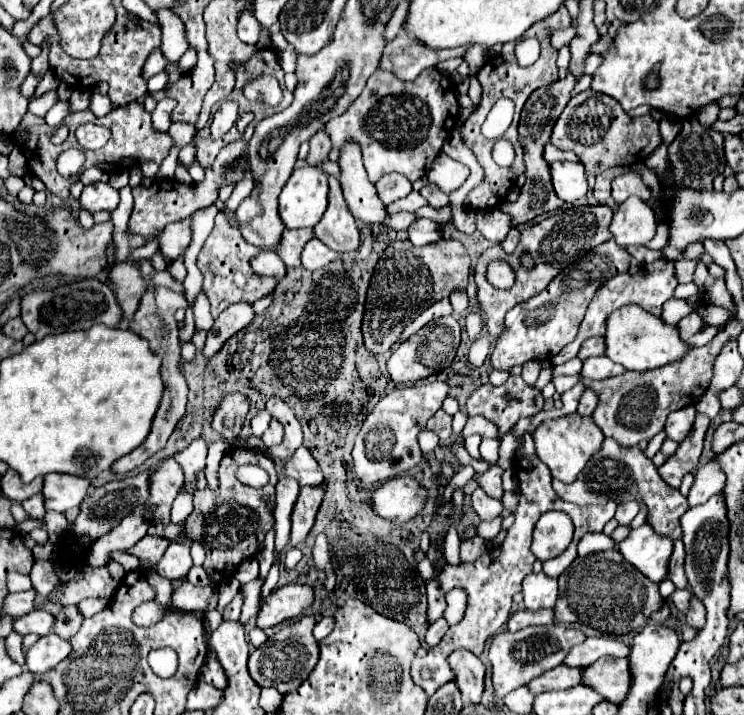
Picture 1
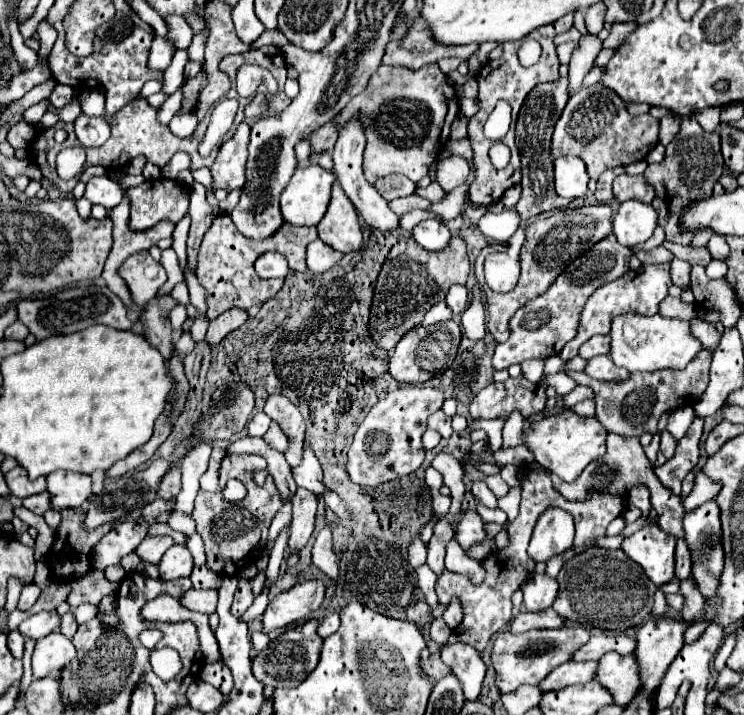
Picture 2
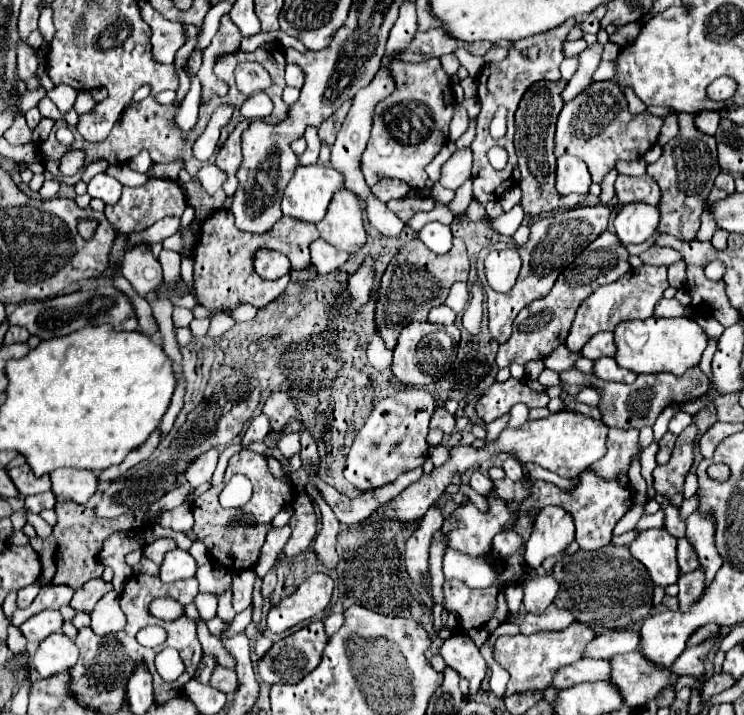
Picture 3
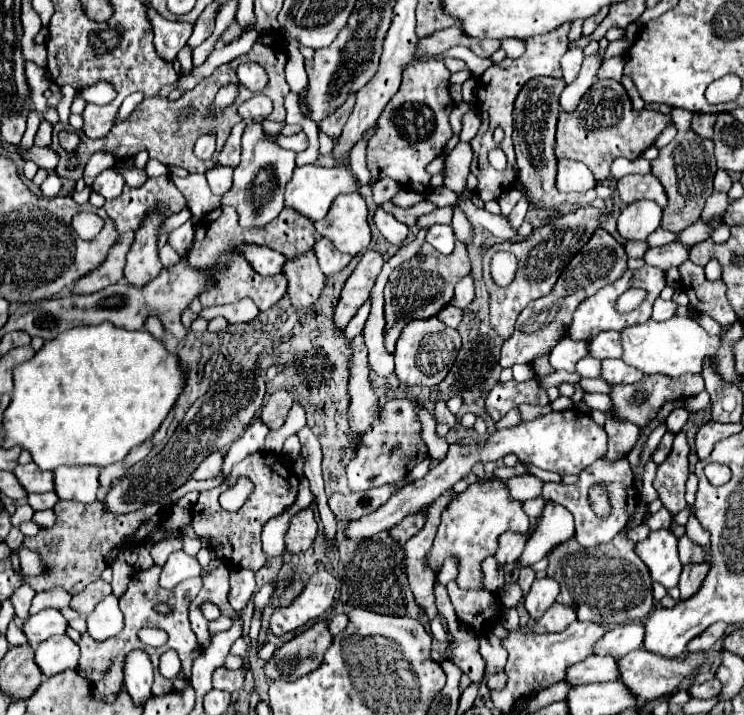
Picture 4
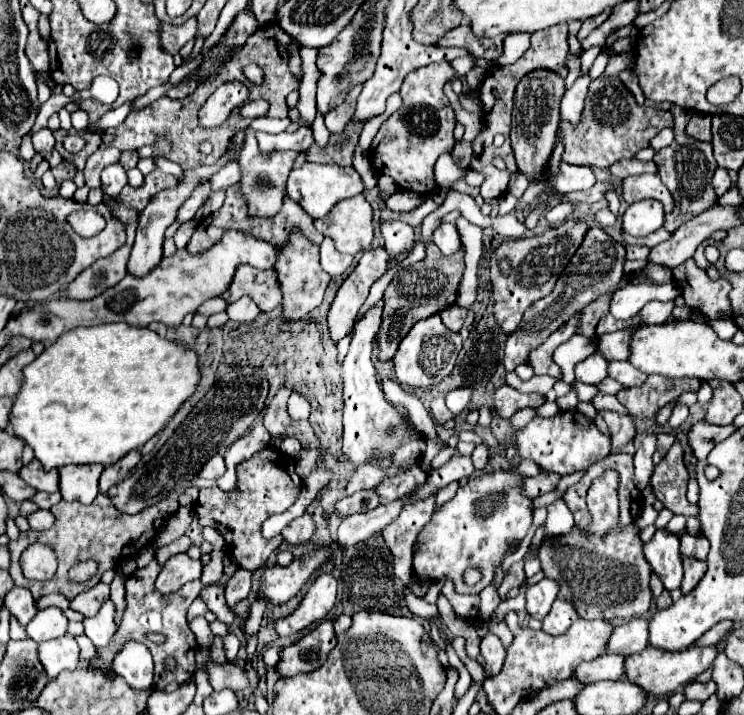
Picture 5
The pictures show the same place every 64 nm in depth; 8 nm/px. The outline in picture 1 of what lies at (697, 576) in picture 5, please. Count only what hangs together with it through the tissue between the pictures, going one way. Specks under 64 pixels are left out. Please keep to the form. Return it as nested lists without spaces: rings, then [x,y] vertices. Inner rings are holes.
[[[692,598],[690,610],[688,610],[688,614],[686,614],[686,622],[688,622],[692,628],[696,628],[696,630],[700,630],[700,628],[704,626],[704,622],[706,622],[706,610],[704,610],[704,606],[700,604],[698,598]]]

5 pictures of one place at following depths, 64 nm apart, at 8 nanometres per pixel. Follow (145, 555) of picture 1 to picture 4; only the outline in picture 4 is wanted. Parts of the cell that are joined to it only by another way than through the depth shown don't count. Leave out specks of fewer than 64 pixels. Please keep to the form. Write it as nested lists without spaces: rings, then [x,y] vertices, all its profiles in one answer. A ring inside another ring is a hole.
[[[180,538],[162,540],[162,542],[158,542],[158,544],[154,544],[154,546],[152,546],[152,550],[150,550],[150,556],[152,556],[154,564],[158,564],[158,566],[164,566],[166,558],[168,558],[168,556],[170,556],[174,550],[180,550],[180,548],[182,548],[182,542],[180,542]]]

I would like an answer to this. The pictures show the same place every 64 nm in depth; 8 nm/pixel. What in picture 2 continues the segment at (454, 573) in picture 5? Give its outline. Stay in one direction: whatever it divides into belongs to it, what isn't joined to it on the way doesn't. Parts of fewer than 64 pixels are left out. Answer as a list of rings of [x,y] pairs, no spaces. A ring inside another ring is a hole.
[[[464,512],[460,522],[456,524],[456,540],[466,550],[474,542],[482,542],[486,538],[484,534],[484,520],[476,512]]]

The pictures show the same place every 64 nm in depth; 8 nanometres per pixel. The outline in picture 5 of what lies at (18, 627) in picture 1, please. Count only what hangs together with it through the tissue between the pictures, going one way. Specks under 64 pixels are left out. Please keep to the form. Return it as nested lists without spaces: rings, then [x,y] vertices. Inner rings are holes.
[[[44,608],[40,610],[26,626],[26,634],[34,642],[44,642],[52,638],[60,638],[66,634],[68,620],[60,608]]]

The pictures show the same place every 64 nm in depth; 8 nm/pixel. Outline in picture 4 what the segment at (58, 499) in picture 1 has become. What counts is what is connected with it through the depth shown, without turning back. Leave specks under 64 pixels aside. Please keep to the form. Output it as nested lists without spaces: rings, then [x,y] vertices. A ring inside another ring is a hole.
[[[80,466],[80,468],[56,468],[54,490],[58,490],[60,500],[76,500],[90,504],[96,500],[100,468]]]

